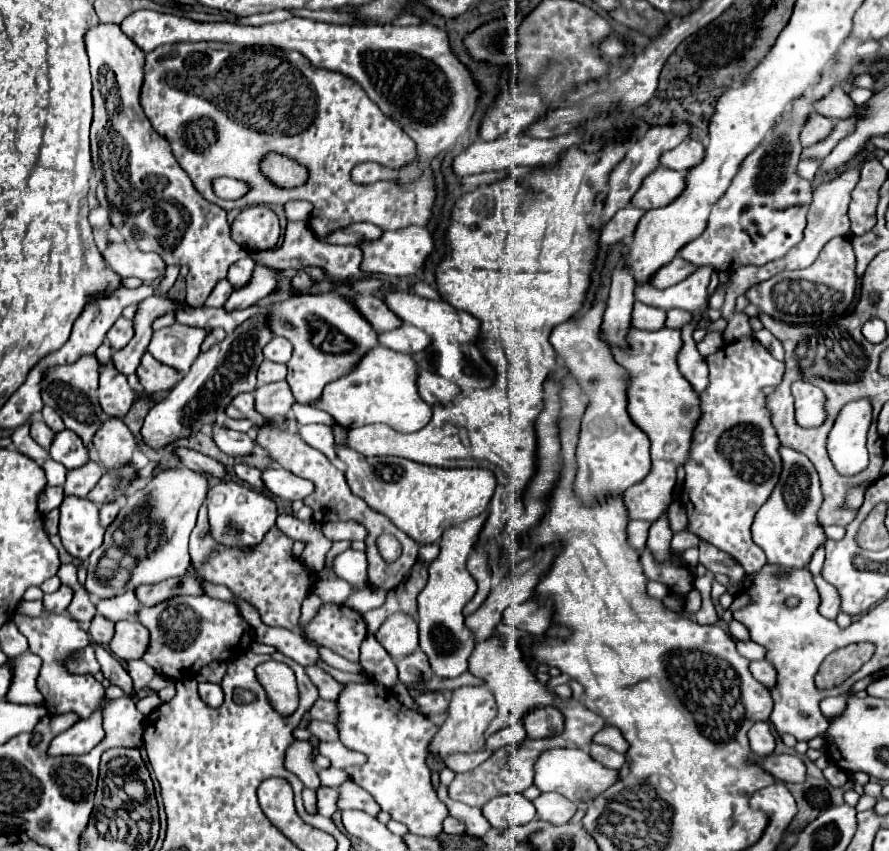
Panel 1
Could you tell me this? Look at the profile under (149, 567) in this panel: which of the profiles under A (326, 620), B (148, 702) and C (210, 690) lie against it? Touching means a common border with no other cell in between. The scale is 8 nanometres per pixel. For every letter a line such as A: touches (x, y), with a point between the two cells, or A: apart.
A: apart
B: apart
C: apart

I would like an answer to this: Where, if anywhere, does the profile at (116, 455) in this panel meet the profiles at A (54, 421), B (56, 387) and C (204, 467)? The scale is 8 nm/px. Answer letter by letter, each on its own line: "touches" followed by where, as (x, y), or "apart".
A: apart
B: touches (95, 432)
C: apart

